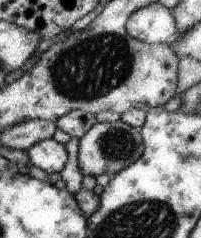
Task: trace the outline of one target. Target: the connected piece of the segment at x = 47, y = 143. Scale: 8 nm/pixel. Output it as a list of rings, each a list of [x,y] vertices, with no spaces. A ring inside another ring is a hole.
[[[52,137],[33,144],[25,151],[30,165],[37,166],[47,174],[60,172],[66,164],[64,145],[56,142]]]

